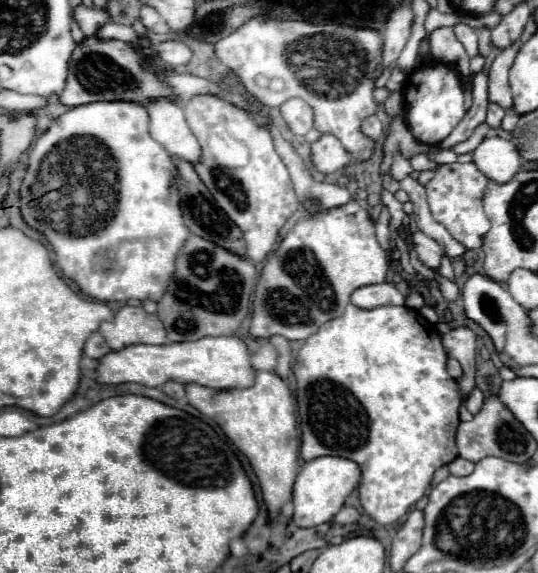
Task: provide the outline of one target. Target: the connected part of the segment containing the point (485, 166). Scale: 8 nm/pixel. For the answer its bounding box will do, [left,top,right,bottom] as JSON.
[472,137,522,183]

